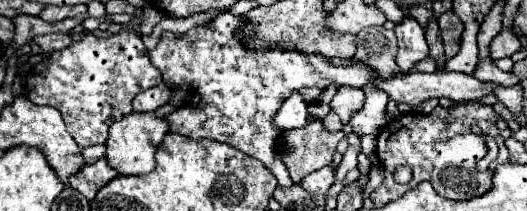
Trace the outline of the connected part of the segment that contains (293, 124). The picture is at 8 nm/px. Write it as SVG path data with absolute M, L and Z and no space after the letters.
M296 92L294 96L290 96L290 100L286 100L286 104L282 104L274 122L282 130L292 130L302 128L302 124L306 124L306 118L308 118L308 104Z

